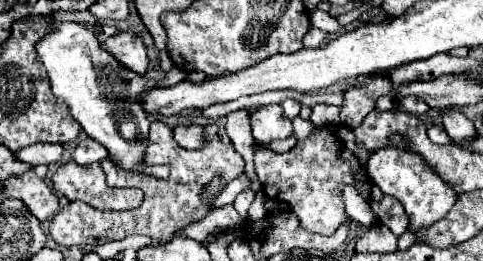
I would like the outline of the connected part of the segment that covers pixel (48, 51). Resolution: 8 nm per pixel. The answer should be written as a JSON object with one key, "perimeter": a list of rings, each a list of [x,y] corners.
{"perimeter":[[[52,19],[50,25],[54,29],[36,43],[36,51],[48,71],[52,93],[66,101],[72,117],[80,123],[88,137],[102,143],[122,169],[144,171],[166,179],[170,173],[166,165],[142,165],[150,119],[148,113],[142,113],[142,105],[138,105],[138,93],[142,93],[142,89],[154,89],[156,81],[118,65],[118,61],[114,61],[114,57],[102,49],[102,33],[98,33],[96,25],[56,19]]]}

